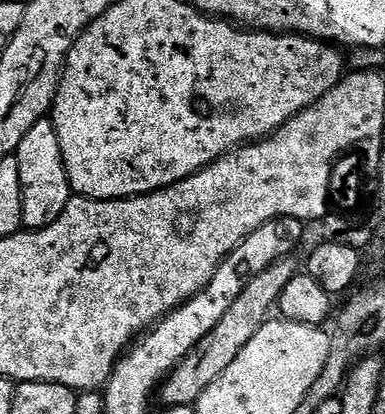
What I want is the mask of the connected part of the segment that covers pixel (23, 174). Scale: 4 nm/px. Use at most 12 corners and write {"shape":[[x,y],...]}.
{"shape":[[49,117],[16,157],[22,225],[48,228],[72,197]]}

